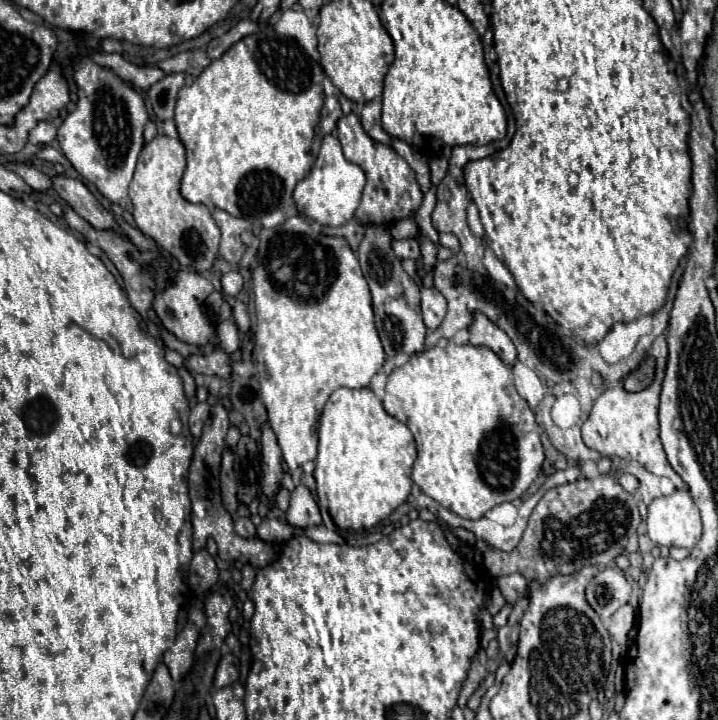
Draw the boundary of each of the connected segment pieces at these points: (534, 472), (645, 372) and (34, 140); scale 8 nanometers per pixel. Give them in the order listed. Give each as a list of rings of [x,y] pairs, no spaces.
[[[447,343],[447,347],[431,347],[431,349],[425,349],[423,353],[419,355],[411,355],[411,359],[403,365],[403,367],[395,367],[393,373],[389,375],[389,381],[387,381],[387,389],[385,389],[385,397],[383,397],[383,407],[385,411],[399,419],[401,423],[405,423],[411,433],[415,435],[415,443],[417,443],[417,459],[413,463],[413,473],[411,473],[411,479],[413,483],[425,493],[429,495],[431,499],[435,499],[437,503],[441,503],[445,509],[451,509],[453,513],[457,513],[459,517],[463,519],[479,519],[483,517],[489,509],[493,509],[495,505],[501,505],[505,501],[515,501],[519,499],[521,495],[527,493],[527,489],[531,487],[531,483],[535,481],[535,477],[539,475],[541,471],[541,465],[543,465],[543,447],[541,447],[541,439],[539,439],[539,433],[535,429],[539,429],[537,421],[535,421],[535,415],[533,411],[529,409],[527,401],[515,391],[515,385],[513,385],[513,371],[511,367],[507,367],[503,361],[499,361],[499,357],[495,357],[495,353],[491,353],[491,349],[479,349],[479,347],[473,347],[473,345],[455,345],[455,343]]]
[[[647,357],[645,363],[641,363],[641,369],[637,369],[637,371],[633,371],[633,373],[627,375],[625,389],[627,391],[639,391],[639,389],[647,387],[651,383],[651,379],[653,379],[653,367],[655,367],[653,359]]]
[[[41,121],[31,133],[29,133],[29,143],[31,145],[49,145],[57,137],[57,127],[49,121]]]

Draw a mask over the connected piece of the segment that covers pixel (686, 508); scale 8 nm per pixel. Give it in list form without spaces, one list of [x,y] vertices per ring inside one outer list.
[[[675,491],[649,505],[647,531],[655,545],[693,549],[701,539],[701,517],[687,491]]]

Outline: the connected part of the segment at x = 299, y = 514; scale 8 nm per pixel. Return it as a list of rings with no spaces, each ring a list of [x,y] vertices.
[[[303,483],[295,485],[295,489],[291,491],[291,503],[285,515],[287,523],[295,527],[313,527],[322,523],[319,507]]]

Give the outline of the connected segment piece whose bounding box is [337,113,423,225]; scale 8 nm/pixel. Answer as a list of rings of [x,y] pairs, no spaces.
[[[355,113],[343,115],[337,121],[337,135],[339,135],[341,147],[343,147],[345,159],[359,165],[367,175],[367,185],[363,189],[361,205],[355,211],[355,217],[361,223],[365,223],[365,225],[391,225],[399,219],[413,215],[419,209],[419,205],[423,201],[423,191],[415,179],[413,169],[391,147],[371,141],[371,137],[367,137],[367,133],[363,131],[359,117]]]

